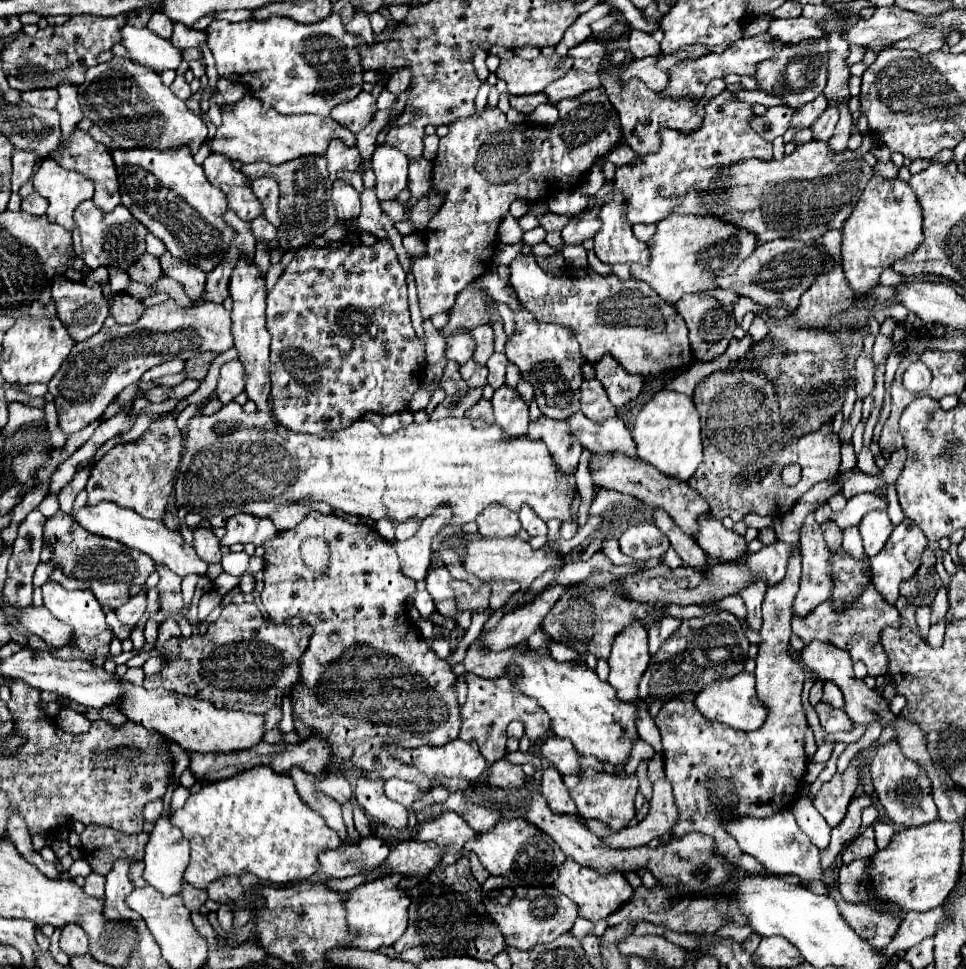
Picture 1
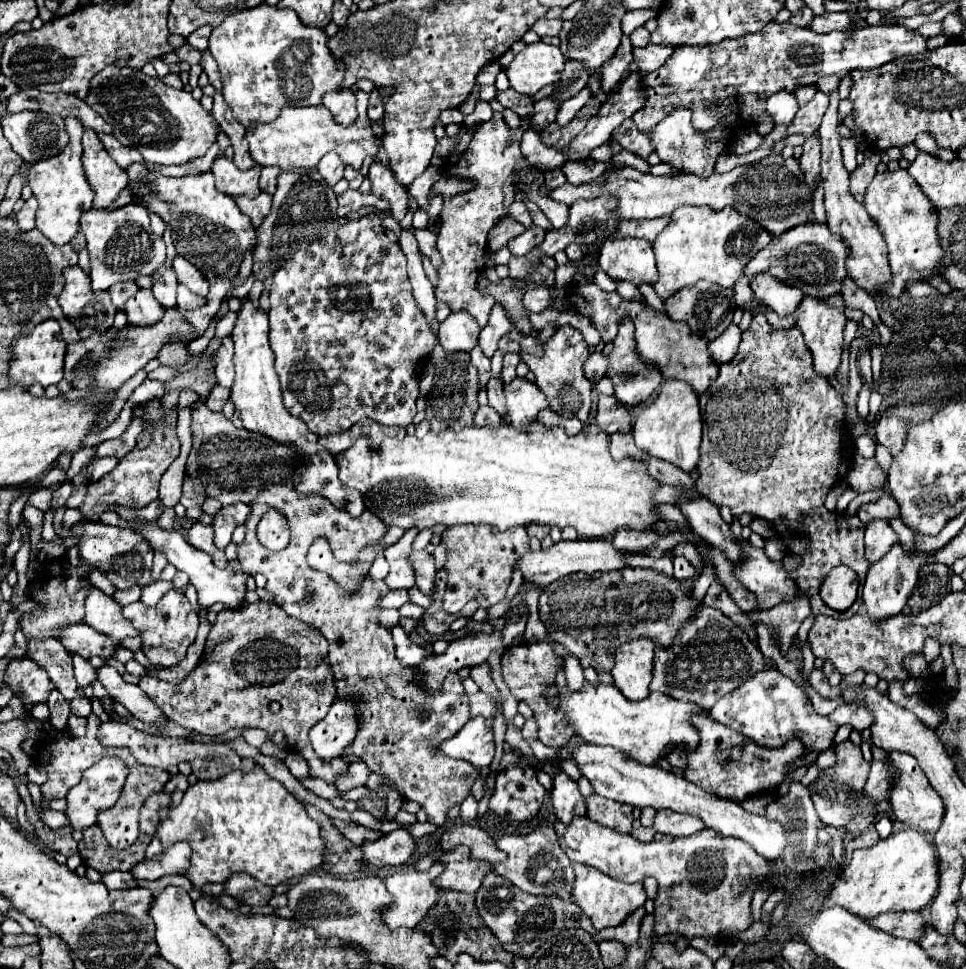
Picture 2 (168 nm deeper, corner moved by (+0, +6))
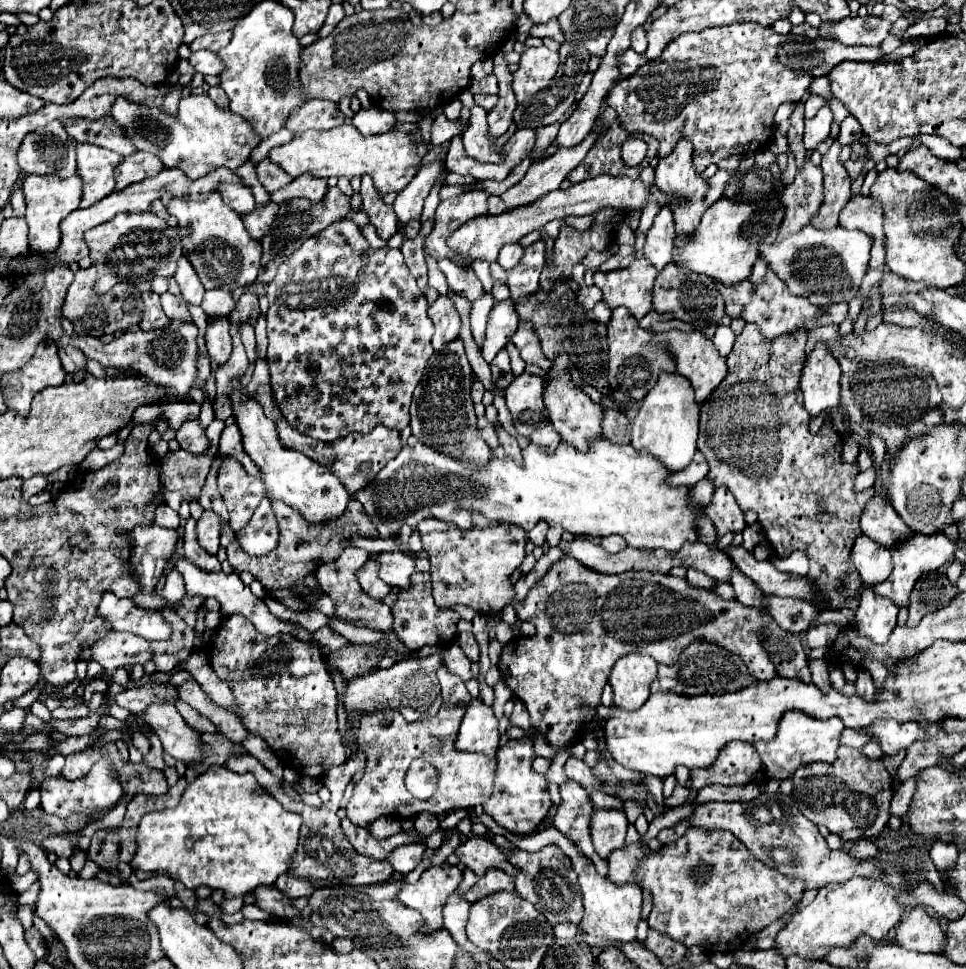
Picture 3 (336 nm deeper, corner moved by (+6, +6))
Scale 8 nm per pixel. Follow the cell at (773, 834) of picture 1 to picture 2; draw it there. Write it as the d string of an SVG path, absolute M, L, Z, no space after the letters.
M574 744L572 746L572 758L578 762L582 774L590 780L592 788L596 794L616 800L616 802L626 802L638 808L652 806L654 810L674 810L674 812L684 812L692 814L704 820L704 824L720 834L740 838L748 844L754 846L754 850L768 860L778 860L786 848L786 832L782 824L760 816L760 814L750 814L742 810L736 802L718 798L714 794L708 794L706 790L690 784L682 776L676 776L672 772L662 770L660 766L646 766L640 762L634 762L634 758L626 758L622 750L614 750L610 746L594 746L594 744Z

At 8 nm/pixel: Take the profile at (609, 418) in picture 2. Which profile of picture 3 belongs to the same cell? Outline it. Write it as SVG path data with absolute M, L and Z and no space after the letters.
M614 408L604 410L604 420L602 420L602 436L608 438L610 442L616 444L628 444L630 436L628 436L628 418Z

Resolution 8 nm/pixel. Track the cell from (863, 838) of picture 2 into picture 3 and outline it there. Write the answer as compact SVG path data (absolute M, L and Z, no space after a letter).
M866 838L856 841L849 850L849 854L857 858L872 858L878 856L878 853L877 846Z

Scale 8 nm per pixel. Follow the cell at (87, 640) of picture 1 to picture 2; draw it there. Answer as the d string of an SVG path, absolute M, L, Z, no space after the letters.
M94 588L86 598L86 624L116 640L140 636L140 630L122 616L122 606L98 588Z

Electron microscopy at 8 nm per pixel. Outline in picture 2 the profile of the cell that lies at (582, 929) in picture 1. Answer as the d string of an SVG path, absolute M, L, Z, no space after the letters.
M640 908L638 912L630 914L630 918L622 924L622 926L616 926L616 928L606 928L602 932L596 932L592 938L596 942L604 942L604 940L616 940L616 942L622 942L624 946L630 946L638 940L638 930L640 930L640 924L642 924L642 918L644 918L644 908Z

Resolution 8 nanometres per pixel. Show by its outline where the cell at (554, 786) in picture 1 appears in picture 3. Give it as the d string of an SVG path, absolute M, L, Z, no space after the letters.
M564 782L560 786L562 802L556 806L554 814L550 816L550 824L560 830L566 838L580 842L582 852L588 856L602 877L608 875L608 864L594 852L590 833L590 812L592 802L588 792L578 782Z

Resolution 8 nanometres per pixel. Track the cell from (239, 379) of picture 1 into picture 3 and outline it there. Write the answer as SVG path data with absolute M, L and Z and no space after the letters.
M216 318L206 330L206 348L210 358L224 366L232 354L232 338L228 332L228 318Z

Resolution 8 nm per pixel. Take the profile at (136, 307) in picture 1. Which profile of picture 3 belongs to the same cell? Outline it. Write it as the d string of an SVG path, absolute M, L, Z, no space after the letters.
M144 292L144 294L142 294L142 302L144 302L142 320L140 320L140 328L142 328L142 330L158 330L158 328L164 328L164 324L170 322L170 320L166 318L166 314L162 312L160 296L158 296L158 294L154 294L154 292Z

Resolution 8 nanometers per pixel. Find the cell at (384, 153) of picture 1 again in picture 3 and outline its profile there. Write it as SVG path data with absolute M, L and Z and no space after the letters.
M366 174L362 176L362 206L364 212L370 216L370 222L374 224L378 236L382 240L388 240L390 236L394 236L398 232L398 218L394 214L394 206L386 204L382 200L382 196L378 194L378 190L374 188L372 178Z

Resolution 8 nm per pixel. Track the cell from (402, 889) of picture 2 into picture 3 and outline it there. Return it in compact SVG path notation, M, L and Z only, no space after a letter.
M440 864L428 868L416 884L404 884L398 892L398 900L408 908L414 908L422 914L424 926L422 932L440 930L442 924L442 906L446 898L458 888L462 880L460 868L452 864Z

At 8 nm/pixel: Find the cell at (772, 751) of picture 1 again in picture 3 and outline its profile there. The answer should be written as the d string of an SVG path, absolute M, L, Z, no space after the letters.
M728 742L722 752L718 754L716 762L708 768L698 768L690 772L688 788L702 790L710 784L724 784L724 786L744 786L752 782L752 778L762 770L762 760L756 748L748 742Z

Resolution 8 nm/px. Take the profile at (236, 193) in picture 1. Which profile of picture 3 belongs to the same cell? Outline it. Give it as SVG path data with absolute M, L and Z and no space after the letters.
M268 202L266 206L256 206L252 212L244 214L242 220L244 220L244 226L248 230L248 234L256 240L262 238L262 234L266 234L274 222L274 216L276 216L276 210L278 210L278 204L274 202Z

